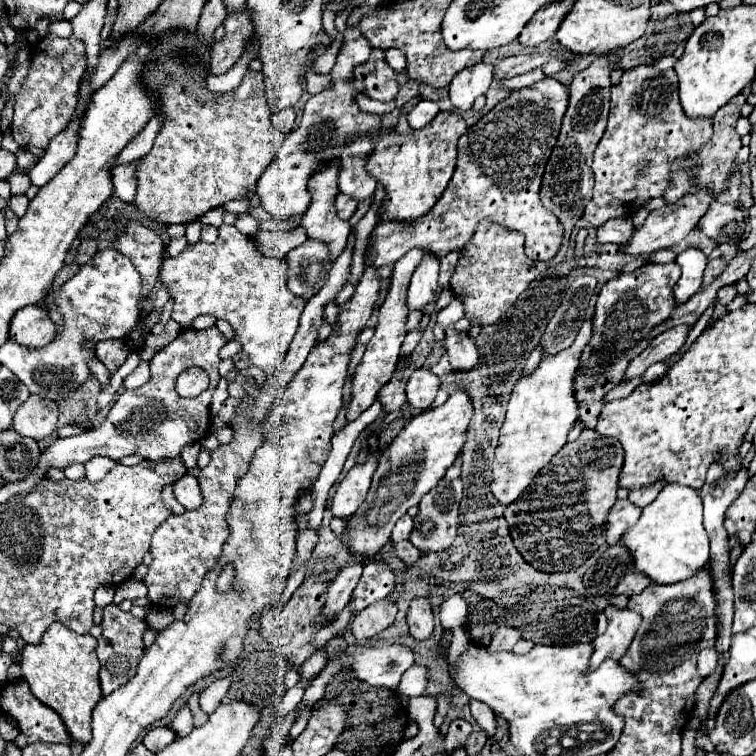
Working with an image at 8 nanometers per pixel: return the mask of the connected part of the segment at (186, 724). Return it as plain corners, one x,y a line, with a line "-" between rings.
182,705
180,711
176,713
174,721
172,721
172,731
182,737
184,733
190,733
190,729
194,727
194,717
192,717
192,711
188,705

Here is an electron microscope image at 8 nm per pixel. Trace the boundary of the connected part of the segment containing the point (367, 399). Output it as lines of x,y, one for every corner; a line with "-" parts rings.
410,249
404,257
400,257
394,263
386,299
378,309
378,323
374,327
374,337
370,339
370,343
366,347
366,353
364,353
360,365
356,367
356,373
354,373
354,379
352,379
352,403
348,407
348,421
354,421
364,409
368,409
372,405
372,401
378,395
378,391
382,389
382,385
386,381
390,381
394,371
396,371
396,365
398,365
398,359
400,359
400,345
406,337
406,329
404,329
404,323
406,323
406,317
408,317
408,313
406,313
406,289
408,289
410,277
412,277
414,269
420,265
422,257
424,257
422,249

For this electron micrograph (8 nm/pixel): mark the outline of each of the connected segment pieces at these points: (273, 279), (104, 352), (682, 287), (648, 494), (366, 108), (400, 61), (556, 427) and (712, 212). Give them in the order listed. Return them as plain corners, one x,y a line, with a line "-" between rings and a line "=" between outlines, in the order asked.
222,225
218,241
208,245
204,241
186,247
186,251
178,257
166,257
160,269
160,281
170,287
170,297
174,299
172,319
188,329
198,315
212,315
216,319
226,319
234,329
234,339
242,343
242,351
246,355
248,367
256,367
272,377
278,367
284,363
290,343
298,329
298,319
304,309
304,299
290,293
286,287
286,261
264,257
264,263
258,267
246,267
246,235
242,235
234,225
=
110,339
110,341
100,341
96,345
96,357
114,373
126,361
128,351
126,351
122,341
=
690,247
678,253
676,263
682,267
682,275
674,287
674,297
678,303
688,301
688,297
702,287
702,273
704,273
706,261
708,261
706,255
696,247
=
656,481
656,483
652,483
650,487
644,487
644,489
638,489
638,491
632,491
628,497
630,497
632,501
636,501
638,507
644,507
646,503
654,501
654,497
660,493
662,487
664,487
664,481
=
358,93
358,95
356,95
356,100
360,110
365,113
372,113
382,116
384,114
391,113
396,109
395,100
388,103
381,103
370,99
363,93
=
386,49
384,55
386,55
386,63
388,63
394,71
404,71
404,67
406,67
406,57
402,57
402,53
396,53
394,49
=
584,321
580,327
576,341
556,353
546,355
538,363
532,373
526,373
516,383
510,401
504,425
500,429
498,447
494,453
494,477
492,479
492,493
494,497
508,505
510,501
518,499
518,495
530,485
534,475
550,463
550,459
564,447
566,435
572,429
578,417
578,403
574,397
574,375
580,365
580,353
586,347
592,333
592,323
=
714,201
714,205
710,205
710,209
706,211
706,215
700,219
698,227
712,239
718,239
720,237
720,231
726,231
726,233
732,233
732,221
734,219
744,219
742,211
734,205
728,205
728,203
718,203

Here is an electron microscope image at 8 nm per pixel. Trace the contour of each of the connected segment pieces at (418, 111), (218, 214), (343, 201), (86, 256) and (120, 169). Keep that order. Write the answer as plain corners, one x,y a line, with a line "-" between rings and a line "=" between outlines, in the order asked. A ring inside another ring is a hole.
420,101
418,105
414,105
412,109
410,109
410,113
408,113
408,121
410,121
410,127
412,129
422,129
424,125
428,125
432,119
434,119
434,115
440,111
440,107
438,107
438,103
434,103
434,101
=
218,207
214,211
208,211
204,217
202,217
202,223
204,225
212,225
212,227
220,227
222,225
222,215
224,215
224,207
=
338,193
338,195
336,195
336,201
334,201
334,207
336,207
336,213
338,213
340,219
350,219
358,205
354,205
354,201
352,201
350,197
=
84,239
84,241
80,243
80,247
78,247
78,257
76,257
76,261
78,261
80,265
84,265
86,261
90,261
90,257
94,257
94,253
96,253
96,245
98,245
98,239
=
134,163
118,165
112,169
112,183
114,183
114,195
122,203
134,203
136,195
136,175
134,175

